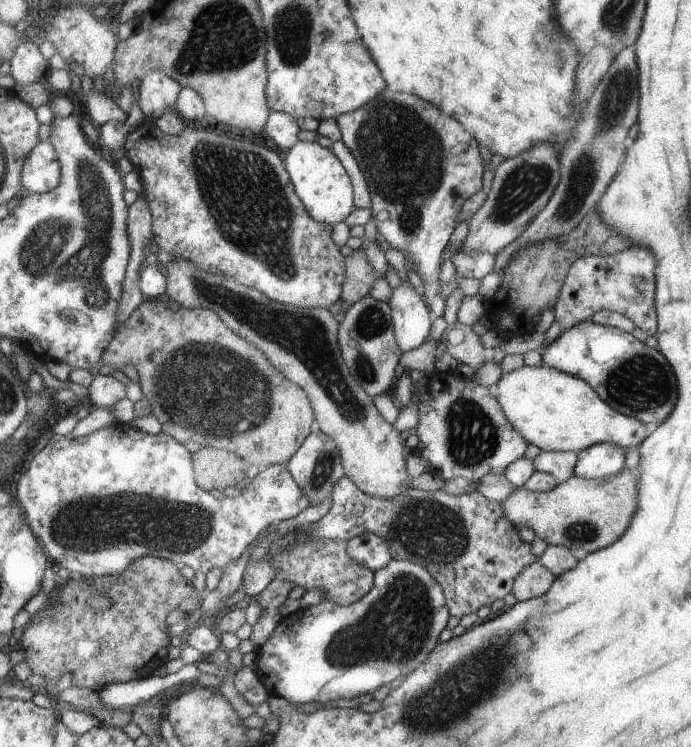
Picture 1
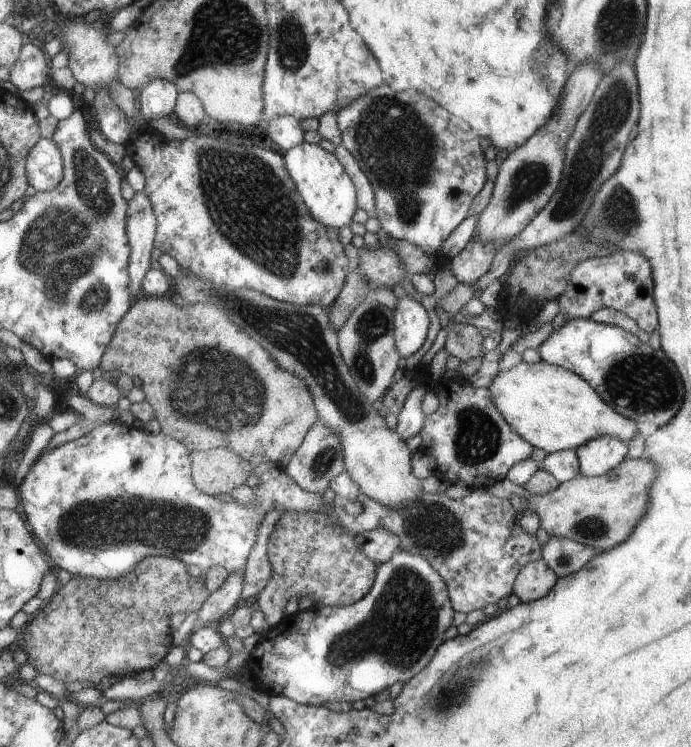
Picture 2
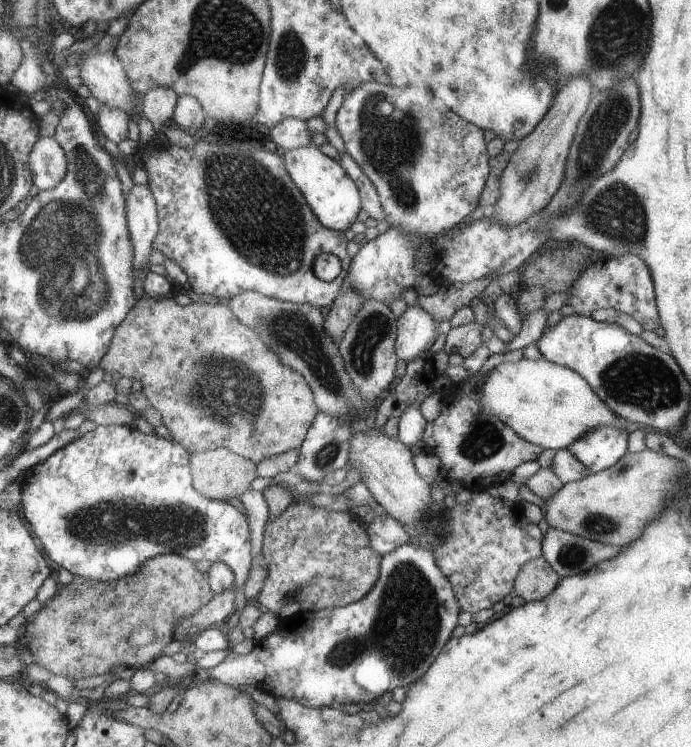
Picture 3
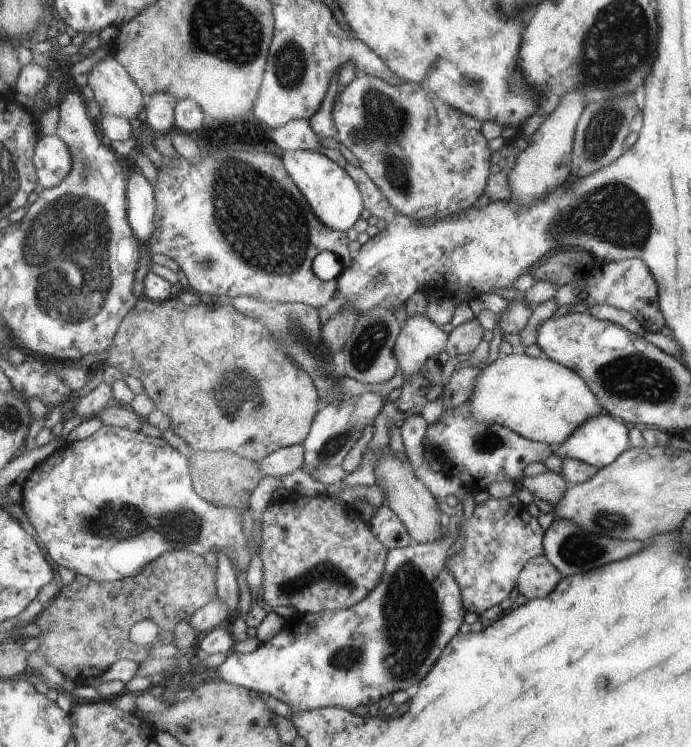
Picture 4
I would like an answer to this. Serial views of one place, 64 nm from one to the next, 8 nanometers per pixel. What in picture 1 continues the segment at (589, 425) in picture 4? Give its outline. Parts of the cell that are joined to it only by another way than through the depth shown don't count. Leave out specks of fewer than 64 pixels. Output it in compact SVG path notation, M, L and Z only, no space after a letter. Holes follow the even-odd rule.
M595 444L579 454L575 474L585 480L603 480L625 470L625 448L617 444Z

